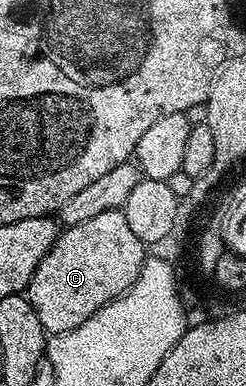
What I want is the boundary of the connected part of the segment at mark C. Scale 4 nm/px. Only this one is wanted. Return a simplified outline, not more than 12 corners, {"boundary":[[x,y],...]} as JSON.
{"boundary":[[120,209],[62,229],[27,291],[46,335],[79,328],[145,263]]}

